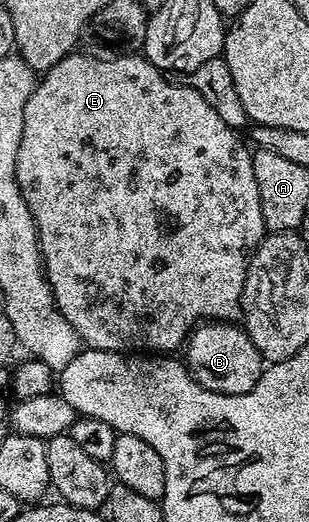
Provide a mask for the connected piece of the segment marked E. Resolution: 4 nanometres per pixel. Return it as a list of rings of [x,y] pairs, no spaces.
[[[73,53],[62,57],[49,71],[43,72],[42,78],[37,82],[36,88],[30,93],[30,101],[26,101],[26,109],[22,117],[22,141],[18,145],[18,157],[16,158],[16,180],[18,189],[34,217],[34,225],[40,242],[40,258],[44,261],[44,275],[48,278],[48,284],[52,290],[54,301],[60,312],[70,321],[74,333],[80,338],[85,348],[93,351],[119,351],[121,353],[172,353],[175,347],[183,348],[193,327],[201,321],[236,321],[241,318],[242,304],[244,302],[244,282],[248,276],[248,263],[252,260],[252,253],[260,240],[266,234],[266,228],[262,221],[262,201],[258,201],[258,181],[254,177],[254,165],[252,164],[252,151],[249,144],[240,140],[241,132],[235,127],[226,125],[210,104],[202,98],[194,88],[183,82],[171,83],[169,76],[159,71],[150,60],[145,59],[140,53],[116,53],[113,59],[99,59],[96,55],[79,55]]]

